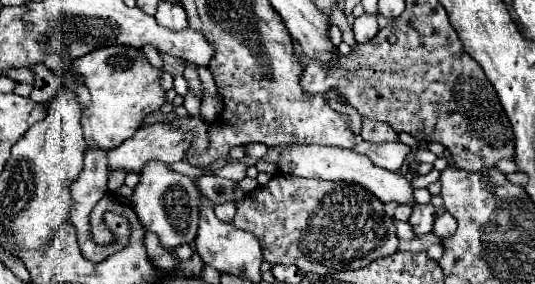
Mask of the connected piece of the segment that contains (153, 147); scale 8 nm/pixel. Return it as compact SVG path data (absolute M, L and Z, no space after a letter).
M154 123L150 127L140 127L134 137L126 139L120 147L108 151L110 169L126 169L128 173L140 173L140 169L150 161L158 159L164 163L176 163L184 159L186 145L190 143L190 133L186 129L174 129L174 125Z

